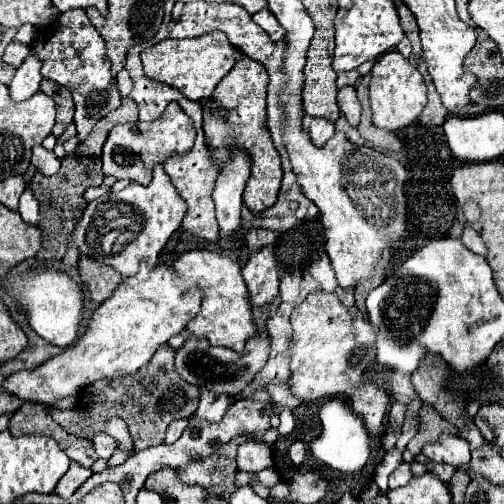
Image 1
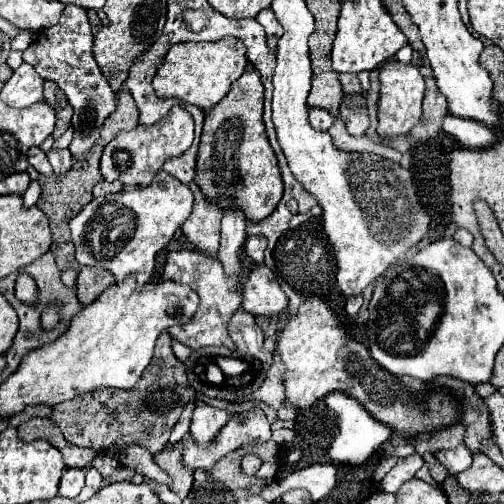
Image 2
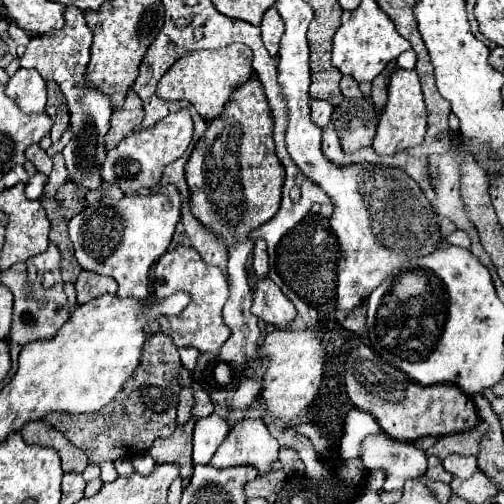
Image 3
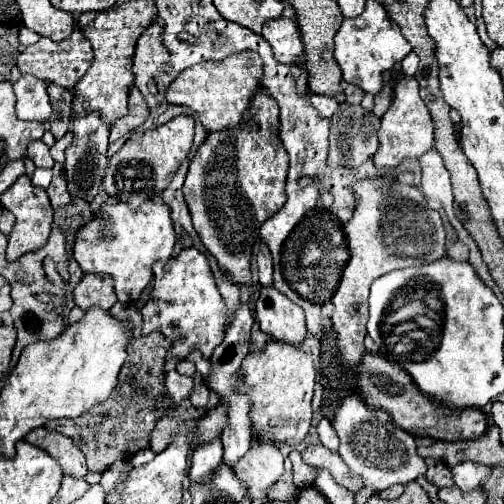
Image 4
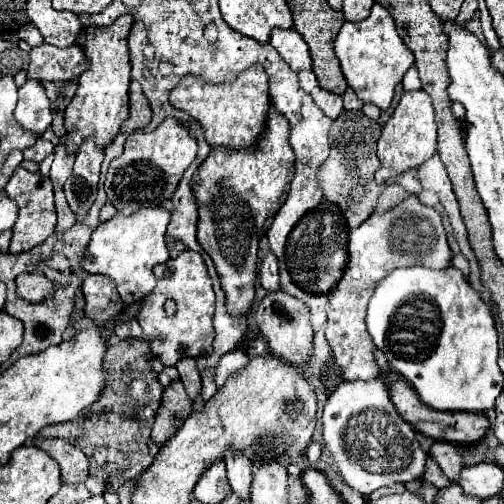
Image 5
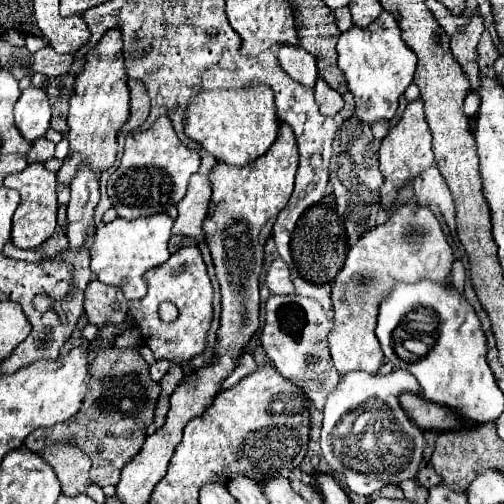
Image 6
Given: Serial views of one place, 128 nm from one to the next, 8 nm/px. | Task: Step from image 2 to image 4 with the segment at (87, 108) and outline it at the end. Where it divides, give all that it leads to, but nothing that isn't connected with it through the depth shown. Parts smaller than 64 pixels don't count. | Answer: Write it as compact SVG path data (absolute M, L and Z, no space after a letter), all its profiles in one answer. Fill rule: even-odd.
M76 28L72 32L72 36L68 40L62 40L60 44L50 42L48 38L40 38L36 44L28 46L18 58L18 70L22 74L34 74L40 80L54 82L64 88L72 88L86 74L90 62L92 62L92 48L90 48L88 40L84 38L84 34ZM96 112L88 114L84 118L74 118L72 126L74 126L74 142L66 150L66 164L64 164L68 192L70 192L70 196L84 198L86 202L92 202L94 196L98 194L100 182L102 182L102 178L106 174L106 164L108 164L108 158L106 158L108 126L104 122L100 122L100 116L96 116Z

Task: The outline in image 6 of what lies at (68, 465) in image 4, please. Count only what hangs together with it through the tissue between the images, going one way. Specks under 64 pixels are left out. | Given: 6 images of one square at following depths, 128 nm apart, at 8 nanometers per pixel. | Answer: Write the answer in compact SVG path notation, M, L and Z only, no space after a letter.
M52 444L46 448L42 458L54 468L66 496L84 494L90 482L90 460L80 448L70 444Z

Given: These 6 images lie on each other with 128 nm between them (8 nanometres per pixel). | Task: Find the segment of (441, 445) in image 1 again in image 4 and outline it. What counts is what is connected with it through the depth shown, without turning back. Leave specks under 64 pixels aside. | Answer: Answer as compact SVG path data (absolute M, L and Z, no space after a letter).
M464 462L464 464L456 464L450 468L452 470L452 478L456 482L456 486L462 492L470 492L476 488L482 488L484 480L492 474L492 468L488 466L480 466L476 462Z

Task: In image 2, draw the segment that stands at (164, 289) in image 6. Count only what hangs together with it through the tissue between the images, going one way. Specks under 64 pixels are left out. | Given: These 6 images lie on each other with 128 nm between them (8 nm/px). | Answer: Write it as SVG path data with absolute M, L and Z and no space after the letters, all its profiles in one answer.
M178 250L170 252L166 258L166 266L162 270L162 280L174 280L182 284L190 284L200 298L198 312L192 316L190 322L182 326L168 328L170 336L180 340L182 344L190 346L192 350L204 348L204 346L226 346L232 350L232 338L228 336L228 320L232 318L232 312L242 304L242 296L236 290L236 276L226 276L222 270L220 260L204 256L196 250Z

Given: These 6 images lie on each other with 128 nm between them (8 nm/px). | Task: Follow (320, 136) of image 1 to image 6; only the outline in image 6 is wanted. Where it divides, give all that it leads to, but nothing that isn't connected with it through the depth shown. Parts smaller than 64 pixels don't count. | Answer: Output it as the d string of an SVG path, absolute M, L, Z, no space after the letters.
M322 78L316 80L314 96L316 96L316 104L320 106L320 112L324 116L336 116L342 110L342 106L344 106L342 96L334 88L330 88Z

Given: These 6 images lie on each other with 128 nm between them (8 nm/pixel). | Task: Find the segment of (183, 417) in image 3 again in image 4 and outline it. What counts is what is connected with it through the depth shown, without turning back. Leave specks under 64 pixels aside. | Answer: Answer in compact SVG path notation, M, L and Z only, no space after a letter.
M170 370L170 372L166 372L164 386L172 394L174 402L178 404L180 400L184 400L184 398L190 396L190 392L192 392L192 378L180 376L176 370Z

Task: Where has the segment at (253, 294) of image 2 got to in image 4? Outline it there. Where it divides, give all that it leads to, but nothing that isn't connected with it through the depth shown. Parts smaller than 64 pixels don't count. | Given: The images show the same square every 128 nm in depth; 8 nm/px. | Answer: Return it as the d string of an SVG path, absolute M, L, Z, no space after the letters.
M274 286L262 288L256 302L256 318L260 330L266 332L272 340L282 340L286 344L300 346L306 338L304 310L288 300Z

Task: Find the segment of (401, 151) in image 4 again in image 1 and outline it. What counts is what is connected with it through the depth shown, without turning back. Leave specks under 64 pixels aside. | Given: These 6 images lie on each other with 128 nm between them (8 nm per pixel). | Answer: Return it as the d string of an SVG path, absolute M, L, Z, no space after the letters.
M386 52L380 56L372 68L372 80L370 80L370 104L374 112L374 124L378 128L386 130L402 130L410 126L426 104L426 84L422 74L412 66L402 54L398 52Z

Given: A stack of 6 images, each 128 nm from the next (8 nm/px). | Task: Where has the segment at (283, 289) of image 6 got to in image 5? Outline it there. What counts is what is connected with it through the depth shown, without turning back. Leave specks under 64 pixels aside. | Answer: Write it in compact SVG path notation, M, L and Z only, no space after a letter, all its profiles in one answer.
M266 254L260 266L260 282L268 292L280 290L280 276L278 276L278 260L274 254Z

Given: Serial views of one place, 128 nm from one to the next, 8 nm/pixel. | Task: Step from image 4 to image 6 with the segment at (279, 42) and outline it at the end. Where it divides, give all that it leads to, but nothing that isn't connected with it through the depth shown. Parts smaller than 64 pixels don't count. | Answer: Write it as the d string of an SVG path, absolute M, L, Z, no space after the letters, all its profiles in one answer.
M280 46L278 48L280 68L296 82L306 88L314 88L318 78L316 58L300 46Z

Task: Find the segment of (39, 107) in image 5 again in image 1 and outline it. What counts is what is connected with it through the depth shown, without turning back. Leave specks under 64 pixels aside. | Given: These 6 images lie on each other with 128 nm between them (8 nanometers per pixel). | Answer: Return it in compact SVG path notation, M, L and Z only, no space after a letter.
M28 56L22 66L16 70L14 80L10 82L8 90L10 90L10 98L14 102L24 102L30 96L34 96L36 92L40 92L40 60L36 60L34 56Z

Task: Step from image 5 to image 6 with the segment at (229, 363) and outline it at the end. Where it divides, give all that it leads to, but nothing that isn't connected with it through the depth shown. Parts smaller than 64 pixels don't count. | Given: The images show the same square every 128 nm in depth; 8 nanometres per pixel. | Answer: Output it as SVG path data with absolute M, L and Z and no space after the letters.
M244 352L244 354L242 354L242 358L240 358L240 364L236 366L236 370L228 376L228 380L224 380L224 382L222 382L222 388L232 388L232 386L234 386L234 384L238 384L244 376L252 374L256 368L258 368L258 366L256 366L254 356L252 356L252 354L248 354L248 352Z

